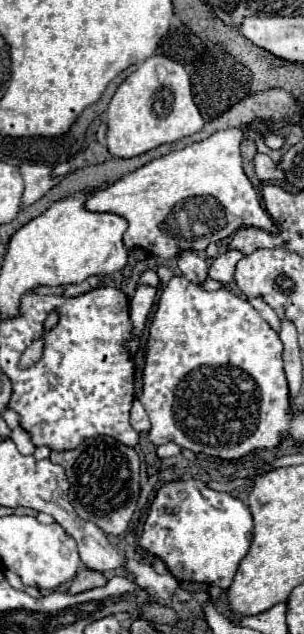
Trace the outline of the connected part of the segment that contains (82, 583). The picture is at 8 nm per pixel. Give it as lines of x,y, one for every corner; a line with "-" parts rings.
84,567
84,569
72,579
72,585
70,585
68,593
82,593
82,591
88,591
88,589
94,589
94,587
100,587
100,585
106,585
104,573

